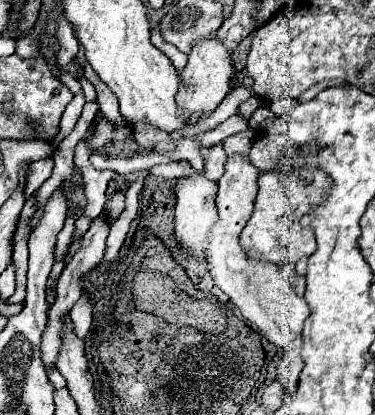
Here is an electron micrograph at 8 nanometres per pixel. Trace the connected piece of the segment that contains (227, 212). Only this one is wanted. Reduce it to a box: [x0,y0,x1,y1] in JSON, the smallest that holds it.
[209,153,310,393]

